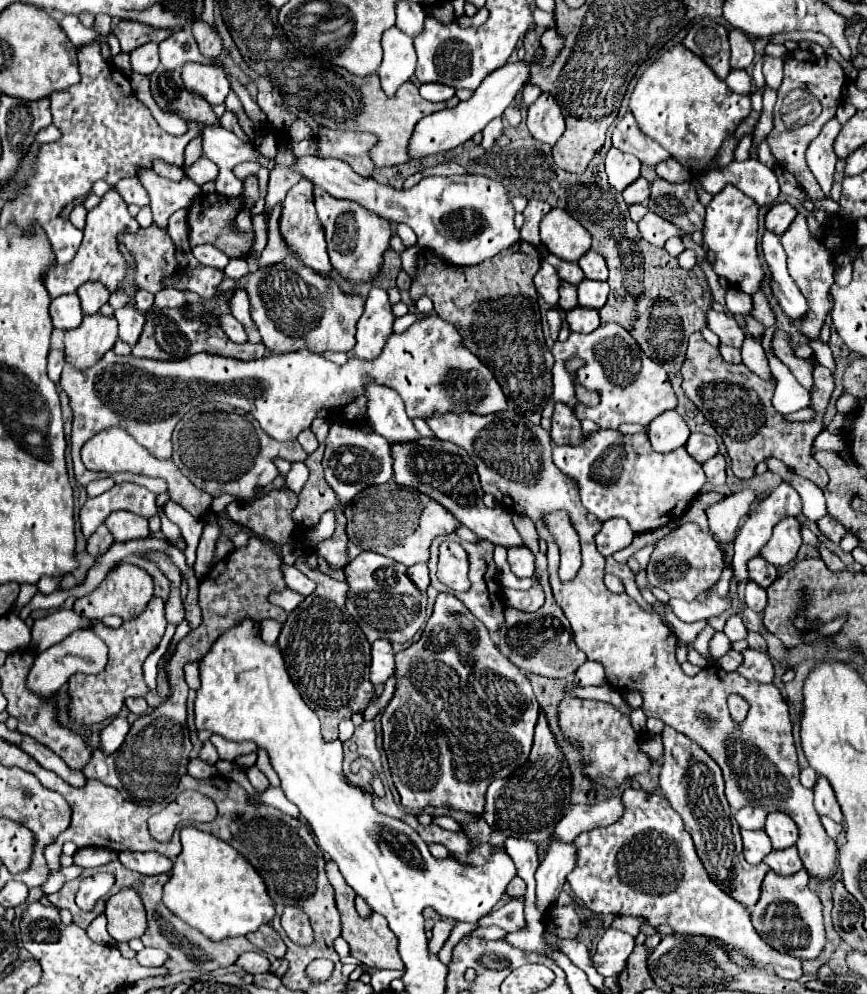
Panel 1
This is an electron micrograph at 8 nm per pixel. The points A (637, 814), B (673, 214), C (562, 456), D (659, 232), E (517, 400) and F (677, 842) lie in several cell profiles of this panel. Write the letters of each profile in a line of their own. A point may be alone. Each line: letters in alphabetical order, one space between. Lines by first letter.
A F
B
C
D
E

